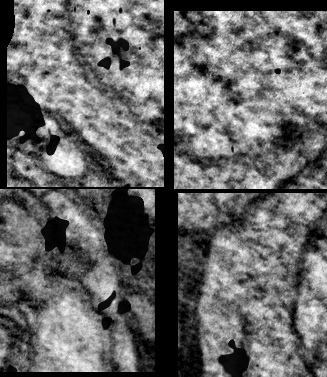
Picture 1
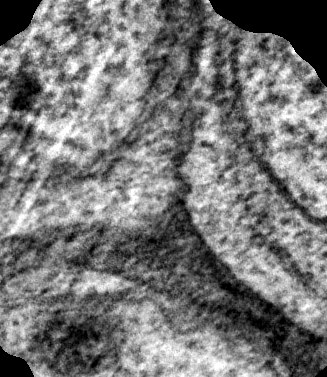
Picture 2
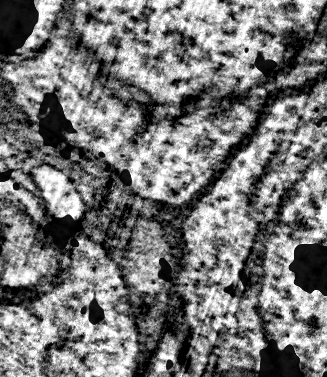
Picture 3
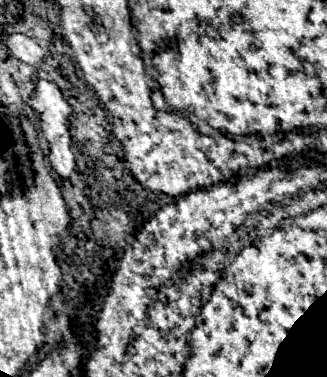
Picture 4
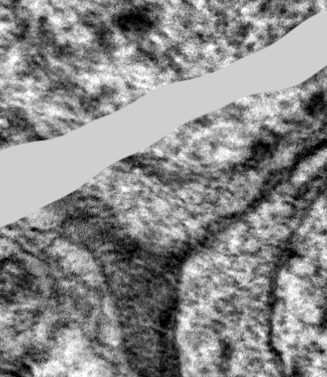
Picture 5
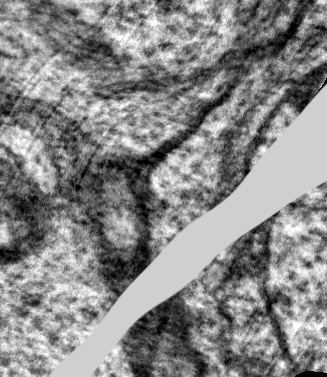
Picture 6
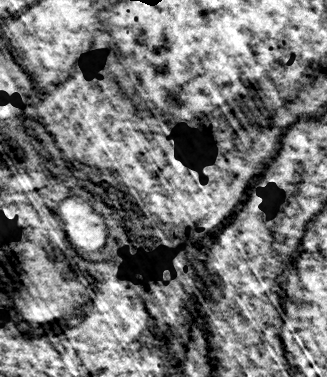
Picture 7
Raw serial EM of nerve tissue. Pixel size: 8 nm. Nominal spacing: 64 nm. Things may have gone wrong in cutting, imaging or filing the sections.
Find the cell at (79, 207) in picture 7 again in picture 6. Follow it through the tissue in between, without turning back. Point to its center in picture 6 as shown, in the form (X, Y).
(31, 154)

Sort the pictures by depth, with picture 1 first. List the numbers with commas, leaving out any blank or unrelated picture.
1, 5, 2, 4, 6, 3, 7

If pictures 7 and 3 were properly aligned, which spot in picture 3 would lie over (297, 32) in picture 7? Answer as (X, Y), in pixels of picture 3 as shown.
(277, 1)

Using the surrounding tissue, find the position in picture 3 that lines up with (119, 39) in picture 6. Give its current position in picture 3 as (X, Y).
(134, 74)

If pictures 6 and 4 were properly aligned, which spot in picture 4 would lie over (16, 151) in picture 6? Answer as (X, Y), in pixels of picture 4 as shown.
(53, 111)

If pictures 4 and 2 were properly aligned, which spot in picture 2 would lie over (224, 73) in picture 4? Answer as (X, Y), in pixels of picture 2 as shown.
(74, 98)

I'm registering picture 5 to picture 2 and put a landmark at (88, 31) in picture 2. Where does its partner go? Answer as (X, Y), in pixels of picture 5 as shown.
(226, 33)

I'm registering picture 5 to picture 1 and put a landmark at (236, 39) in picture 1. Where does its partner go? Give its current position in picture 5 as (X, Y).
(185, 31)

